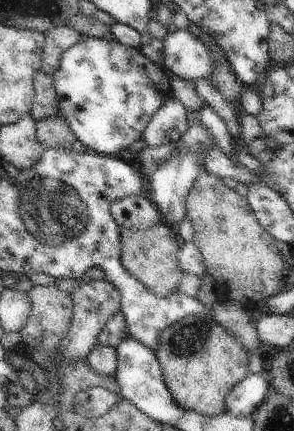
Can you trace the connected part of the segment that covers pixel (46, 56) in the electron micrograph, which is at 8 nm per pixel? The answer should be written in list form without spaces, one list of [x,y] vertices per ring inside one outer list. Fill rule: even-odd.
[[[56,26],[44,34],[44,47],[42,49],[42,65],[40,70],[48,75],[58,69],[60,59],[67,49],[82,39],[81,33],[67,26]]]

